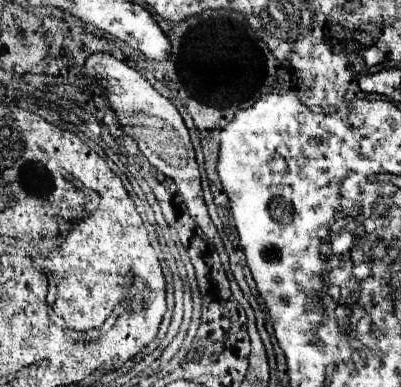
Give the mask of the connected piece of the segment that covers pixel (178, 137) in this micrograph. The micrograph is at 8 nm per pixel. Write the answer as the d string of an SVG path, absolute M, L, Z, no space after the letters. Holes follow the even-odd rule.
M90 54L86 58L86 70L90 76L102 80L108 92L108 102L118 114L122 128L138 142L140 152L150 160L150 164L156 166L164 176L172 178L178 188L200 188L200 170L194 168L196 156L190 152L190 134L174 104L156 92L140 72L116 60L112 54ZM174 152L182 152L182 156L186 156L186 164L166 164L166 156L174 156Z

